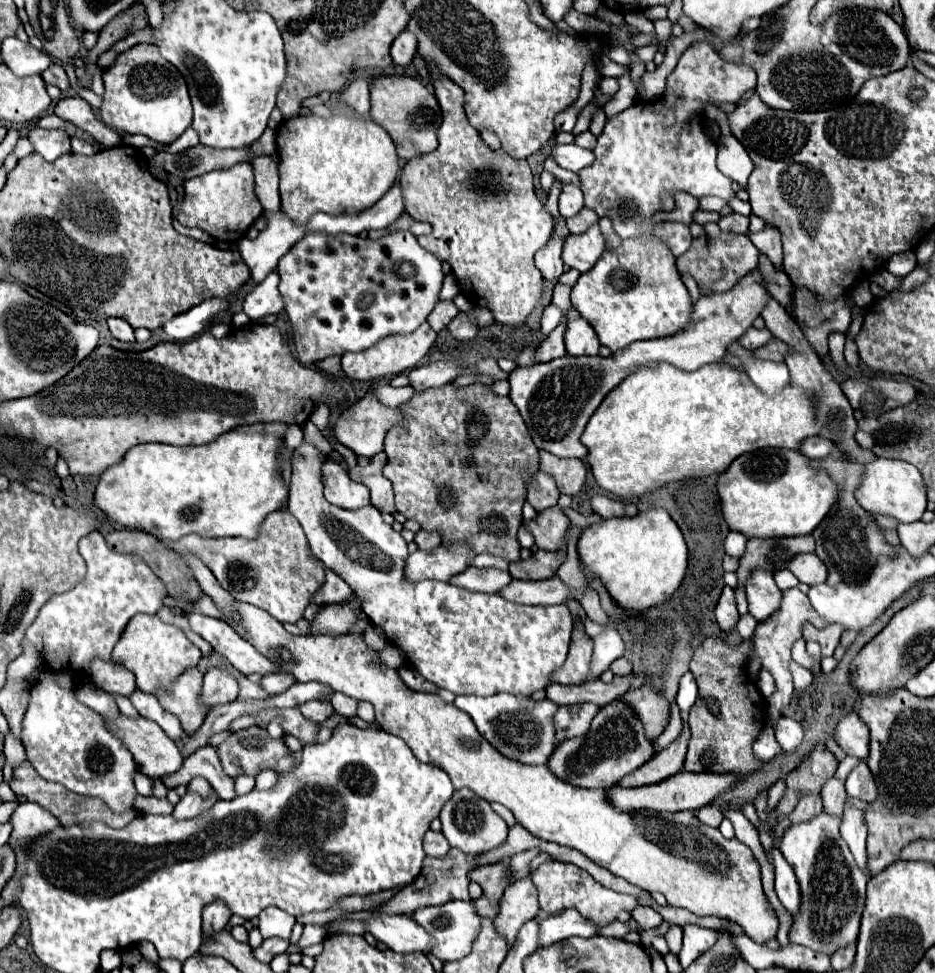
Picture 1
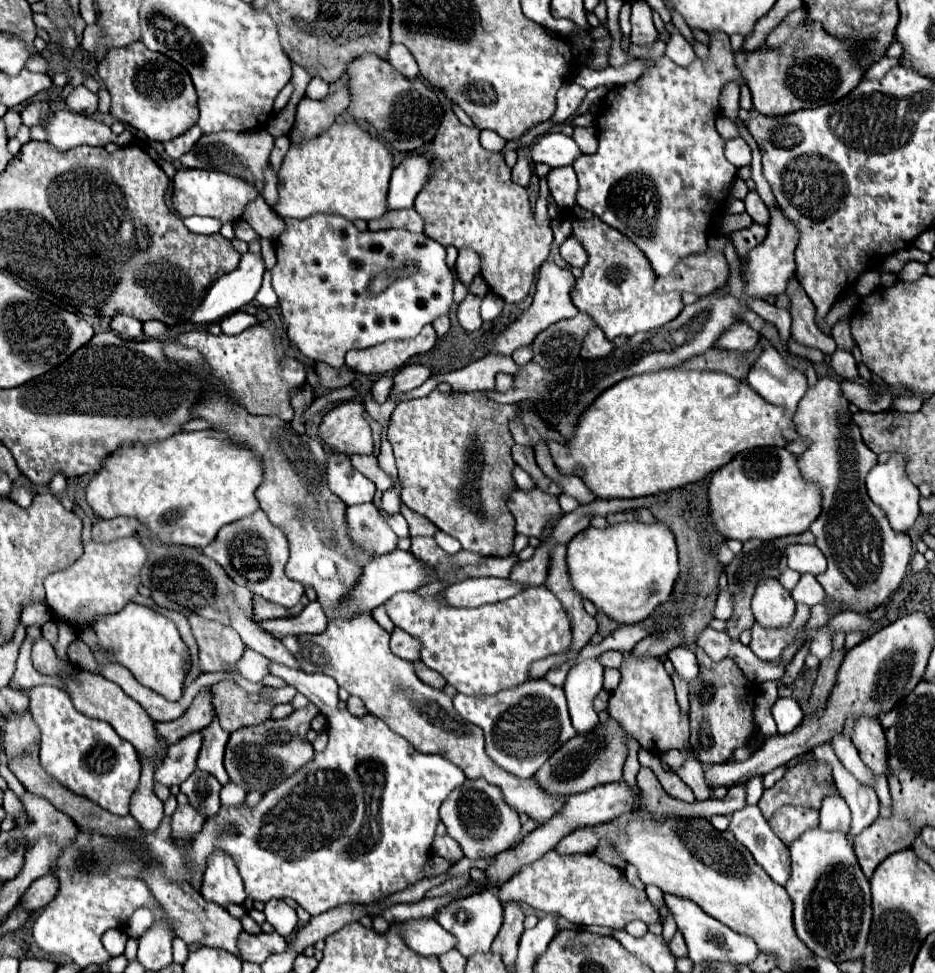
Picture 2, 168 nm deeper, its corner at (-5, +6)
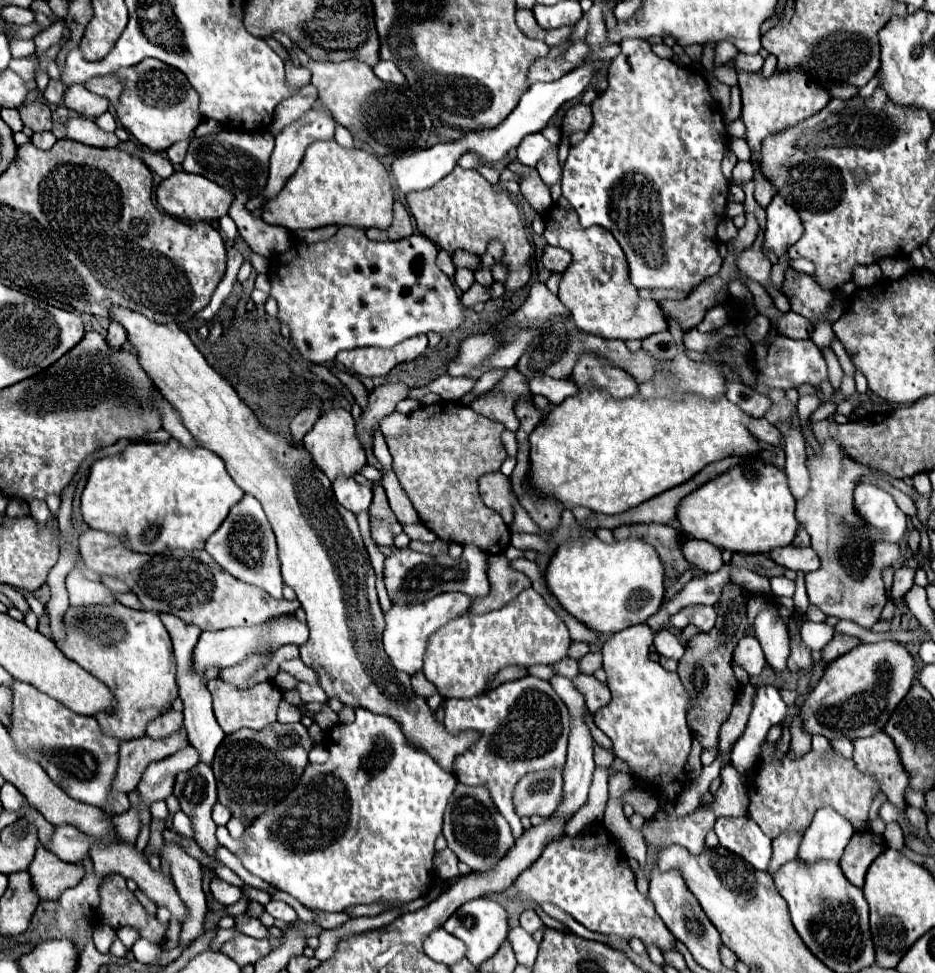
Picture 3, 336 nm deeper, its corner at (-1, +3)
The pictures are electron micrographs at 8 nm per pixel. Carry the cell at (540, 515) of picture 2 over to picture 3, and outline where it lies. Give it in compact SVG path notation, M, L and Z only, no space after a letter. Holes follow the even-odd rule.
M501 471L479 477L479 495L487 507L495 509L503 517L503 521L511 525L515 497L511 495L509 479Z

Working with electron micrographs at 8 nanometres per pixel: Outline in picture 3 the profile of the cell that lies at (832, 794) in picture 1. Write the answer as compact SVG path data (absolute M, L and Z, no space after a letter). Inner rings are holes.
M823 807L815 813L809 829L803 835L797 859L805 863L815 861L841 861L843 849L855 833L853 825L847 823L837 811L831 807Z

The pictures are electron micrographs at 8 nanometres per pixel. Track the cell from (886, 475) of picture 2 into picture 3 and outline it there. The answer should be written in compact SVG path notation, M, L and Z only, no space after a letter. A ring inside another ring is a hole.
M861 483L855 487L855 511L863 521L883 531L887 543L897 543L907 529L907 515L897 507L893 497L875 487Z

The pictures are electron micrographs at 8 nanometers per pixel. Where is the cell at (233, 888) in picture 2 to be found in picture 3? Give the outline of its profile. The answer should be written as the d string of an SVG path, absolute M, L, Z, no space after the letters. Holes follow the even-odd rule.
M197 763L191 771L177 775L173 795L181 811L193 821L195 841L207 855L213 855L219 843L215 839L217 825L211 819L211 809L217 803L217 785L211 767L207 763Z

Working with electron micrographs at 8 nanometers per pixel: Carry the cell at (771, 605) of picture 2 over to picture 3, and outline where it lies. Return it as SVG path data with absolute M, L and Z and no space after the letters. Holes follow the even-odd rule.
M767 609L757 615L755 637L763 647L767 665L775 673L783 673L787 669L787 657L789 657L789 631L781 621L777 609Z

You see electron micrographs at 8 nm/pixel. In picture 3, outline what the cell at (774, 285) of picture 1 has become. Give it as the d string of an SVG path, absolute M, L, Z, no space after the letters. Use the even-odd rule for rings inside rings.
M823 349L823 355L825 355L827 367L829 367L829 383L833 385L835 391L839 391L839 385L843 379L843 369L841 369L841 365L839 365L839 361L831 349Z

